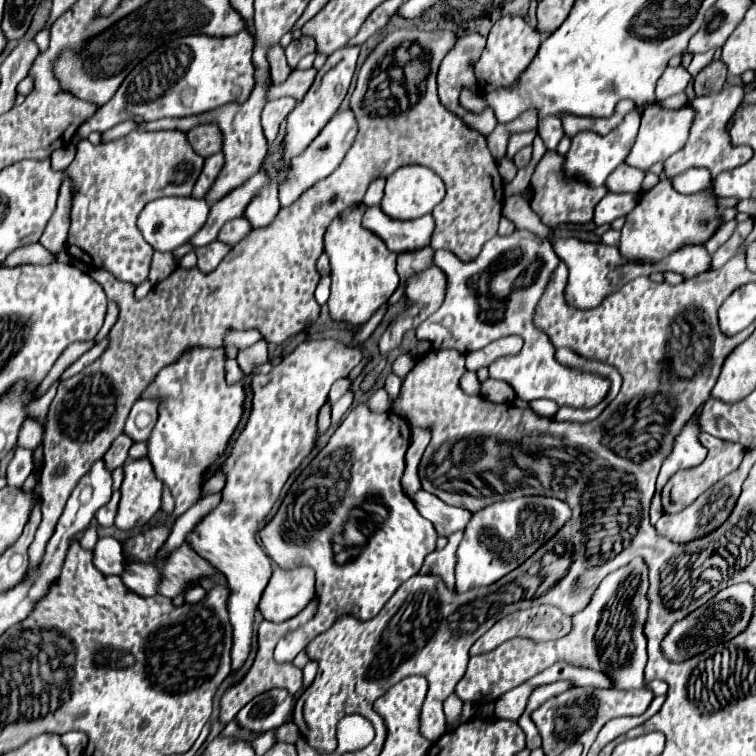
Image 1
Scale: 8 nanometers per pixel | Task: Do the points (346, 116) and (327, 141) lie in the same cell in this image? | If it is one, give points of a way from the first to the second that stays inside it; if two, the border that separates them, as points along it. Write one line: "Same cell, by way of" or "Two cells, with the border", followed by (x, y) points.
Same cell, by way of (332, 128)

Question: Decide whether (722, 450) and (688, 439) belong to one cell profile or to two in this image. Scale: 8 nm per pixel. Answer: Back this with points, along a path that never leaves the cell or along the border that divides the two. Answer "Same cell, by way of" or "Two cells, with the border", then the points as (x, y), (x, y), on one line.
Two cells, with the border (660, 488), (666, 485), (678, 471), (695, 467), (704, 461), (705, 456), (707, 456), (707, 449), (699, 441), (699, 436), (702, 433)

